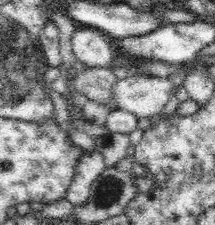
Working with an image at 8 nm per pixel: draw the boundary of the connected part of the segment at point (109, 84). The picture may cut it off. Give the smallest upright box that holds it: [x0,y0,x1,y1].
[73,67,118,109]

